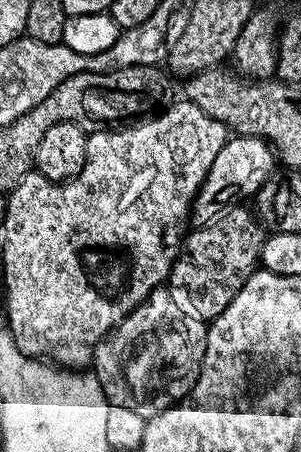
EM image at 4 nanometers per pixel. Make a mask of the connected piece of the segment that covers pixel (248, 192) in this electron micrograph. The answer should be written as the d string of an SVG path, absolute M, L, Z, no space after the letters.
M235 135L214 158L206 180L192 202L191 219L195 225L204 225L229 207L239 205L255 196L257 191L275 171L275 151L262 138Z

